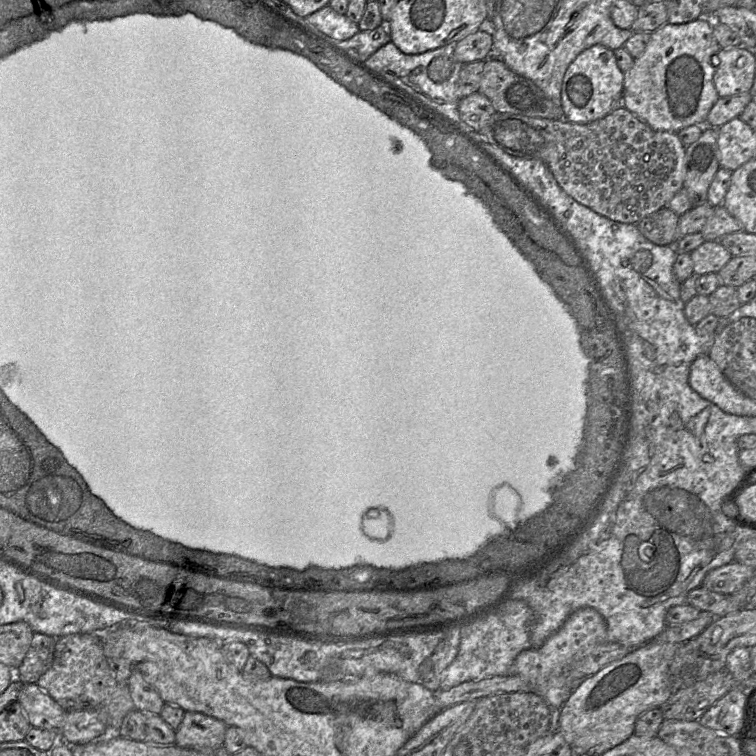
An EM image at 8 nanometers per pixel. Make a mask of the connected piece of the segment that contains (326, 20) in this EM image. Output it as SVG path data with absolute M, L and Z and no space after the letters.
M330 5L306 16L305 19L337 40L347 40L360 31L358 23L351 21L345 14L337 13Z

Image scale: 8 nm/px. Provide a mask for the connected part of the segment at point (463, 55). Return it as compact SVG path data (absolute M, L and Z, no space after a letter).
M478 29L455 43L454 55L462 64L493 57L493 36L490 30Z

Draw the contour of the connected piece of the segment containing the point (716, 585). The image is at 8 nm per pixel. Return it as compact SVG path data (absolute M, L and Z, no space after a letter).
M737 561L709 571L703 579L702 587L723 595L739 590L754 574L754 569Z

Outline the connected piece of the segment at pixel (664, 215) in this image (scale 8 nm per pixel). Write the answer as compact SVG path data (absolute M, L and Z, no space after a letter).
M663 207L636 223L641 234L655 245L674 246L679 240L679 216Z

